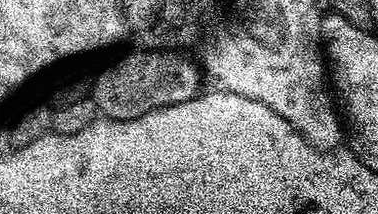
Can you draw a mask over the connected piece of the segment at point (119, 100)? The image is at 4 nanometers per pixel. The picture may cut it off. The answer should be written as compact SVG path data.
M132 50L136 52L124 52L121 56L113 58L109 64L104 64L96 72L92 80L90 91L96 99L96 107L107 119L129 120L138 118L150 110L158 110L162 106L174 106L178 102L193 100L201 95L200 76L201 69L197 61L191 55L180 50Z

